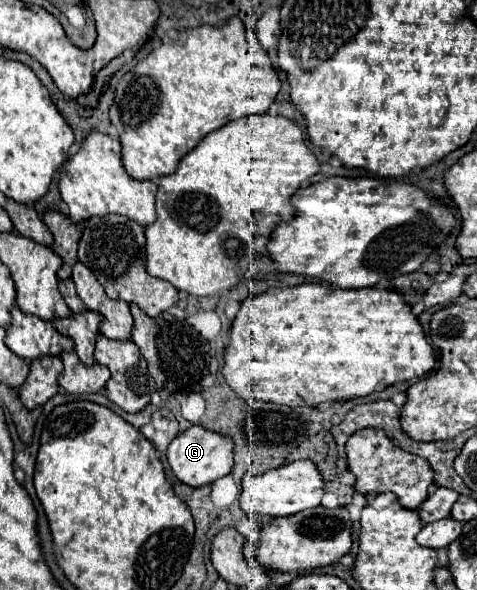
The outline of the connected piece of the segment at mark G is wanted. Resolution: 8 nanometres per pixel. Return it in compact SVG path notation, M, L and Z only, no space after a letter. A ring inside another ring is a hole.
M193 425L179 433L167 447L167 461L171 465L171 471L175 477L189 485L189 487L201 487L209 485L219 477L229 475L233 467L233 443L231 439L223 439L223 435L215 435L199 425Z

